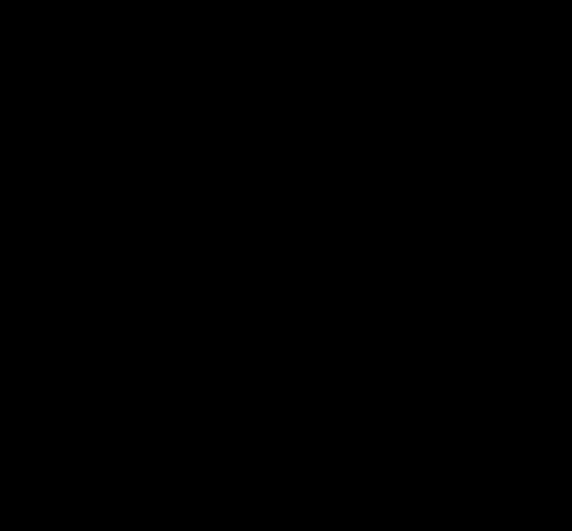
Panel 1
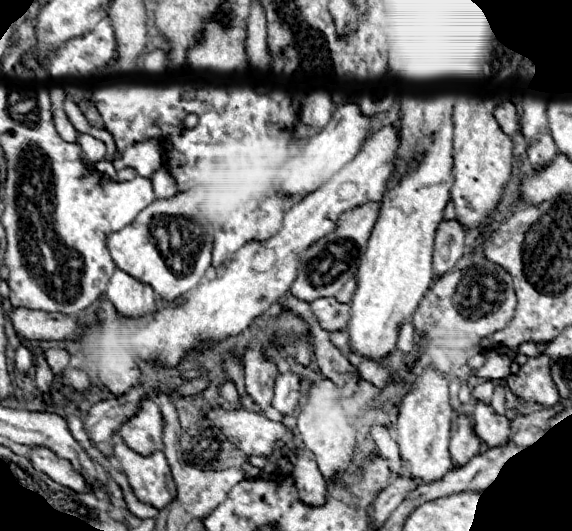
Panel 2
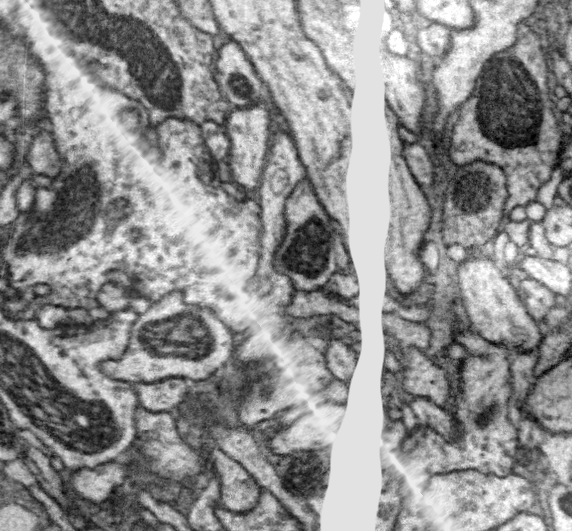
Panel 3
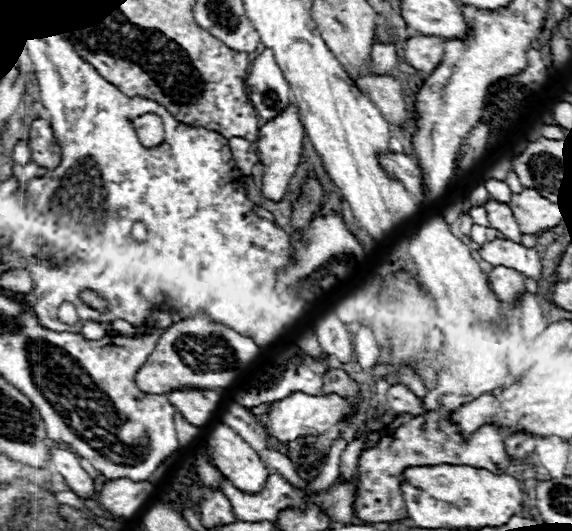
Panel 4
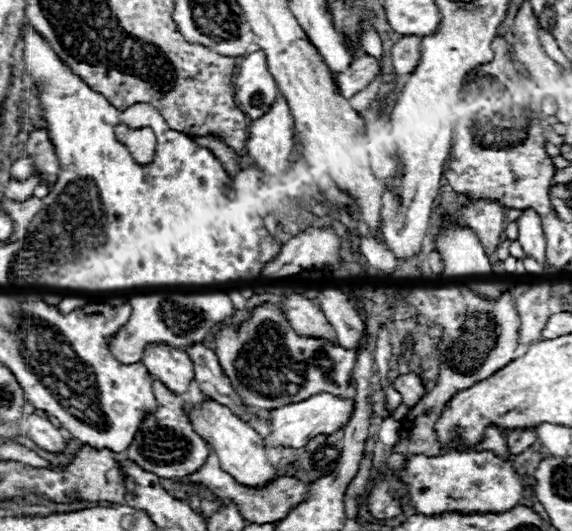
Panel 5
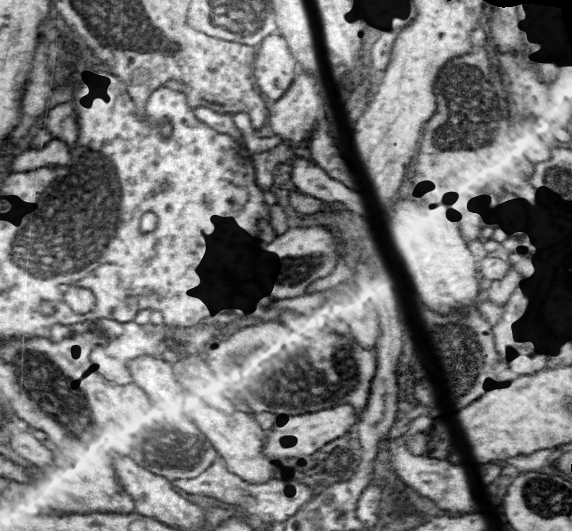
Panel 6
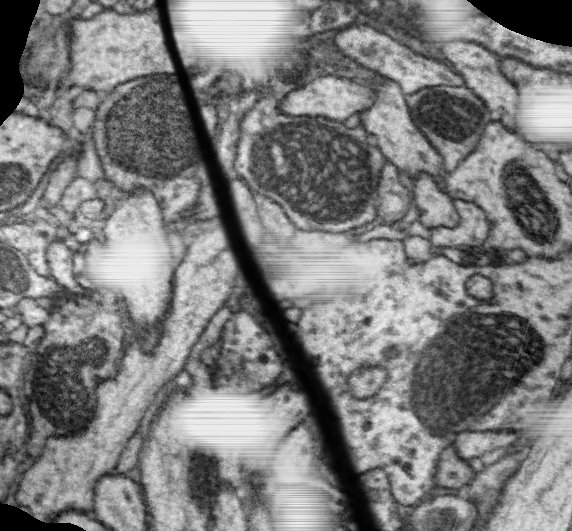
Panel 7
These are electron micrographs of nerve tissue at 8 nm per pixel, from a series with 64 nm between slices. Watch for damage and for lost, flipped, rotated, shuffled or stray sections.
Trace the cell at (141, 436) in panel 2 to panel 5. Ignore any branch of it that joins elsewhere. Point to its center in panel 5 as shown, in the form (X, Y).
(241, 450)

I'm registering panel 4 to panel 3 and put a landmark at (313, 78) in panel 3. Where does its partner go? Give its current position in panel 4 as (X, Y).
(336, 90)

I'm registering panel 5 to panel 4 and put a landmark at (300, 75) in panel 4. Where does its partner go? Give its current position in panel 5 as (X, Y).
(292, 81)

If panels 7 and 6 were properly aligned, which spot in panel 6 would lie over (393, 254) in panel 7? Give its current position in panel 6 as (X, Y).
(171, 316)

